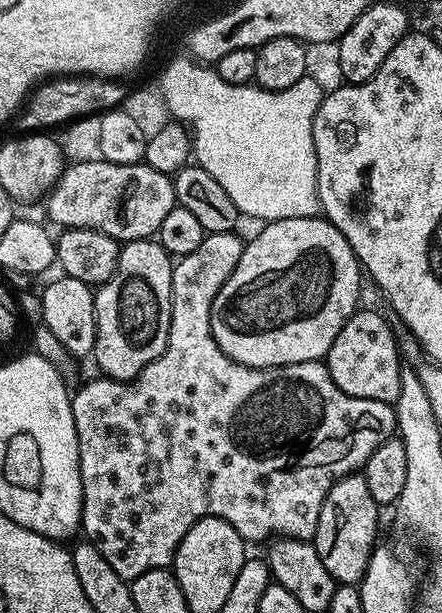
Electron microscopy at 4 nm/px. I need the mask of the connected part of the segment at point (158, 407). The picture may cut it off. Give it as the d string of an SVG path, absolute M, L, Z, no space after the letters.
M235 231L225 233L204 234L201 245L193 249L193 253L182 256L171 268L171 324L169 337L161 357L157 357L136 379L116 381L106 377L98 377L92 383L87 383L79 392L71 395L73 421L77 429L79 442L79 468L81 469L81 485L83 486L83 522L81 531L86 542L92 543L113 565L113 573L125 580L141 577L146 571L161 571L170 568L175 562L175 554L179 542L193 529L197 521L212 515L218 519L229 521L233 529L243 540L267 539L286 537L289 539L314 540L317 521L321 513L321 505L329 493L329 489L338 479L358 472L364 466L367 458L373 454L387 439L396 434L395 409L392 404L362 399L345 394L332 381L326 366L322 362L294 363L280 367L250 367L233 361L217 345L211 332L211 306L229 273L237 265L245 246L244 240L238 239Z

